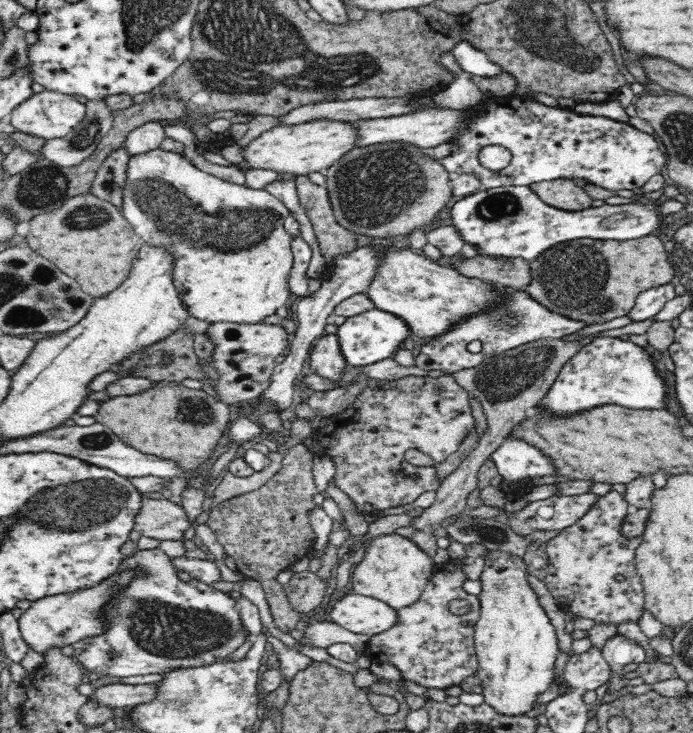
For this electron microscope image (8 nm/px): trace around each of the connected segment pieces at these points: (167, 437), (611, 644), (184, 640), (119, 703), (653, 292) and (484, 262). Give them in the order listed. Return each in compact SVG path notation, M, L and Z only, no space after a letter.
M153 381L144 390L129 395L118 395L98 403L98 412L94 414L96 423L103 424L120 435L122 441L146 454L160 455L179 463L185 470L196 470L214 458L214 450L230 422L233 408L222 404L203 389L188 388L180 381Z
M620 633L610 637L601 648L601 651L610 667L612 667L610 680L613 687L610 691L620 690L620 688L627 685L628 680L622 681L622 679L619 679L624 673L623 666L630 664L630 662L640 664L648 658L646 651L640 644Z
M160 548L139 550L131 557L124 556L117 566L116 573L133 572L137 575L125 585L116 587L110 600L104 604L103 629L95 635L80 638L71 644L72 658L81 664L85 672L124 678L204 666L216 659L230 656L247 638L250 638L241 627L240 612L235 609L238 602L236 599L201 580L181 580L175 569L176 565L172 563L172 558Z
M108 683L95 688L87 700L96 706L107 706L108 708L122 708L141 702L148 702L155 693L153 684L128 685L121 683Z
M670 282L668 284L649 288L648 290L638 293L634 306L627 312L628 318L631 322L638 322L655 316L662 310L662 307L668 300L672 300L677 294L674 293L674 285Z
M480 252L474 258L464 258L462 253L456 253L451 256L448 262L448 269L455 270L458 274L466 278L477 278L482 282L492 283L494 285L502 285L512 287L514 289L522 289L530 280L528 262L522 258L506 258L503 256L492 256Z

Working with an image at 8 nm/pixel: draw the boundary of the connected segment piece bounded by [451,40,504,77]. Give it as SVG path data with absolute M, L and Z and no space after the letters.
M460 40L451 52L460 67L469 74L491 77L504 71L501 66L490 63L488 56L469 44L467 40Z

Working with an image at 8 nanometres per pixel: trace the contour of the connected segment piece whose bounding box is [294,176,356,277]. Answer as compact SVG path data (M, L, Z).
M297 176L294 179L300 206L309 218L318 246L329 263L329 277L334 255L356 249L356 234L344 230L333 218L325 185L316 185L307 176Z

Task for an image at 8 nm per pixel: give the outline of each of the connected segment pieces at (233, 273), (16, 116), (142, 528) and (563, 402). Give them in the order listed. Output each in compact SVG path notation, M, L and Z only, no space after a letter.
M159 146L148 152L138 154L129 158L128 170L126 170L126 187L123 191L124 204L122 208L123 217L134 226L134 232L154 248L161 248L172 255L172 284L179 291L179 299L182 306L190 316L194 316L202 322L216 324L226 322L231 324L258 324L264 322L264 318L275 314L278 308L289 306L293 299L288 288L288 277L294 262L291 251L292 237L284 228L284 221L289 216L289 208L276 196L270 194L266 189L255 190L246 185L238 185L226 180L217 178L194 167L184 153L172 152L161 149Z
M44 89L42 92L34 93L28 100L19 104L9 115L10 125L22 134L31 134L43 140L62 138L77 128L86 117L86 108L75 96L56 93Z
M145 498L139 514L135 517L133 530L141 536L152 539L183 541L189 528L188 519L182 507L165 500Z
M596 337L583 346L564 368L560 370L552 388L539 406L556 412L570 414L588 410L600 404L620 404L626 408L663 408L664 385L654 370L644 349L618 337Z

